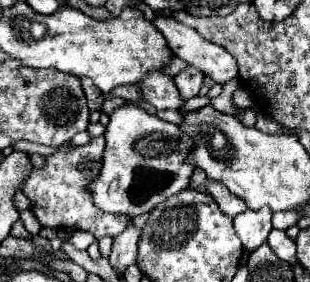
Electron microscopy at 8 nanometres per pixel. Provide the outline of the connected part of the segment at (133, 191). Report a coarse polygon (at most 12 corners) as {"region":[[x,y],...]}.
{"region":[[113,111],[99,209],[137,217],[189,185],[193,139]]}

